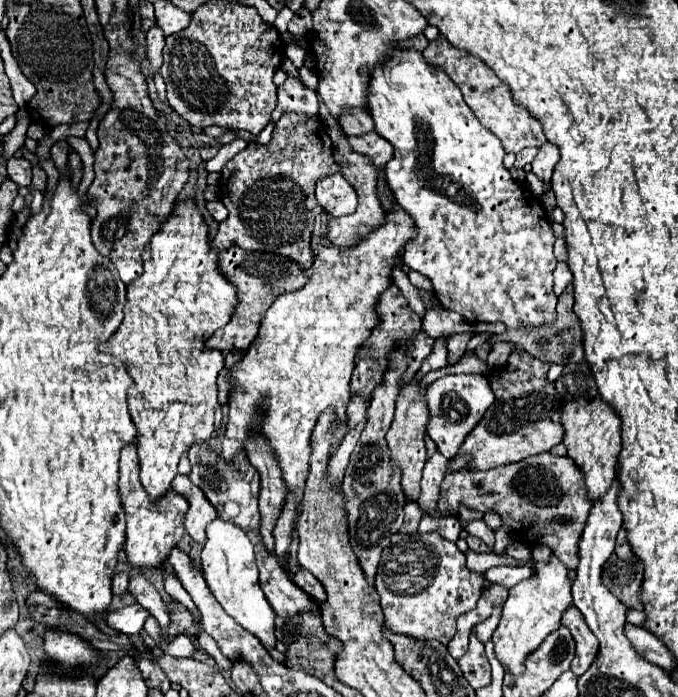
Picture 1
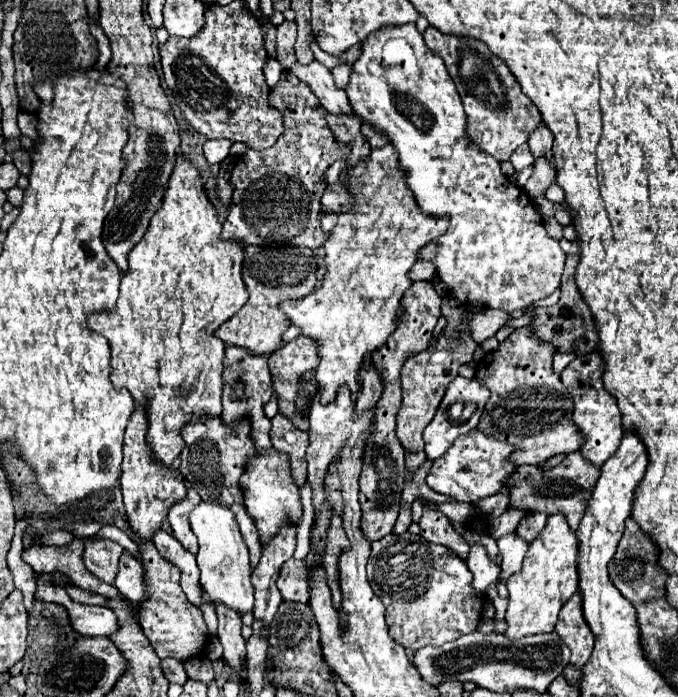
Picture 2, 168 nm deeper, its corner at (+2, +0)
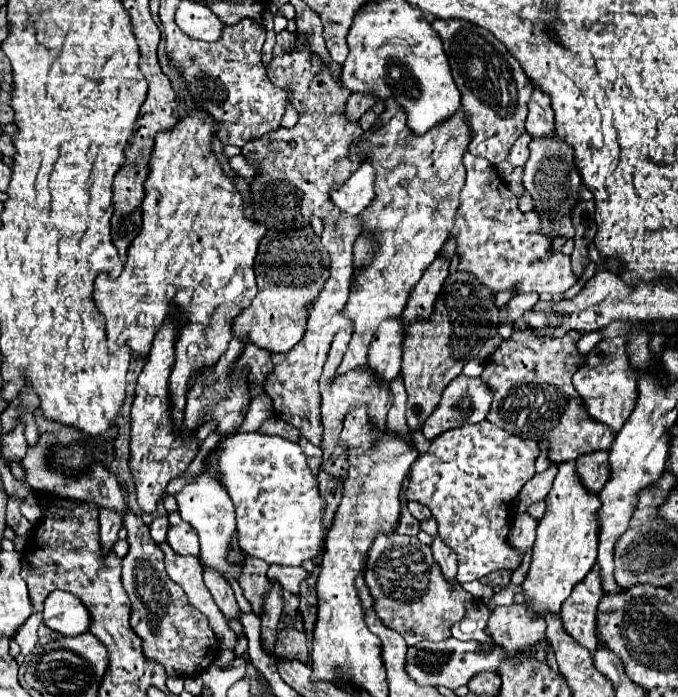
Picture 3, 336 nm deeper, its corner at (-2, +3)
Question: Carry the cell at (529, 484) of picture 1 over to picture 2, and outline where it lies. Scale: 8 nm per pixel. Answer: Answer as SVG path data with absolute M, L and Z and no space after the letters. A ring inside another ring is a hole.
M580 452L568 454L564 462L560 462L556 468L548 472L544 472L540 466L520 466L516 476L512 476L512 480L506 482L508 486L512 486L510 506L528 512L544 512L548 516L562 512L570 528L576 530L584 516L584 506L590 500L590 490L594 488L598 476L600 476L600 468L588 462L584 456L580 456Z

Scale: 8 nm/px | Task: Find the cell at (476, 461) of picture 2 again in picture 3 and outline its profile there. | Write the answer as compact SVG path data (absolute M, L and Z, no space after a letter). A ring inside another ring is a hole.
M482 421L442 433L432 441L428 453L412 463L412 479L406 497L408 501L416 499L430 507L434 519L438 521L438 535L458 553L458 583L482 579L484 575L498 569L508 569L512 573L520 566L522 553L507 542L508 529L512 523L512 503L524 483L534 477L534 461L538 455L540 447L536 441L510 435L504 429Z

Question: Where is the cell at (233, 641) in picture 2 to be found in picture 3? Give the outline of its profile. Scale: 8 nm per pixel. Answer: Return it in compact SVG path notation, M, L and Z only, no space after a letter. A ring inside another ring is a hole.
M204 567L204 583L206 587L210 589L216 605L220 607L220 611L224 613L226 621L238 621L240 619L240 607L236 603L236 597L234 597L234 591L232 587L228 585L228 581L224 581L214 569L206 569Z

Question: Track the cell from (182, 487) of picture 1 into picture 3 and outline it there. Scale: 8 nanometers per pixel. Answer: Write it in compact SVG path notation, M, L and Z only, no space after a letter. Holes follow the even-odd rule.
M172 511L168 515L170 527L168 527L168 543L170 547L180 555L196 555L198 553L198 537L192 525L188 525L178 511Z

